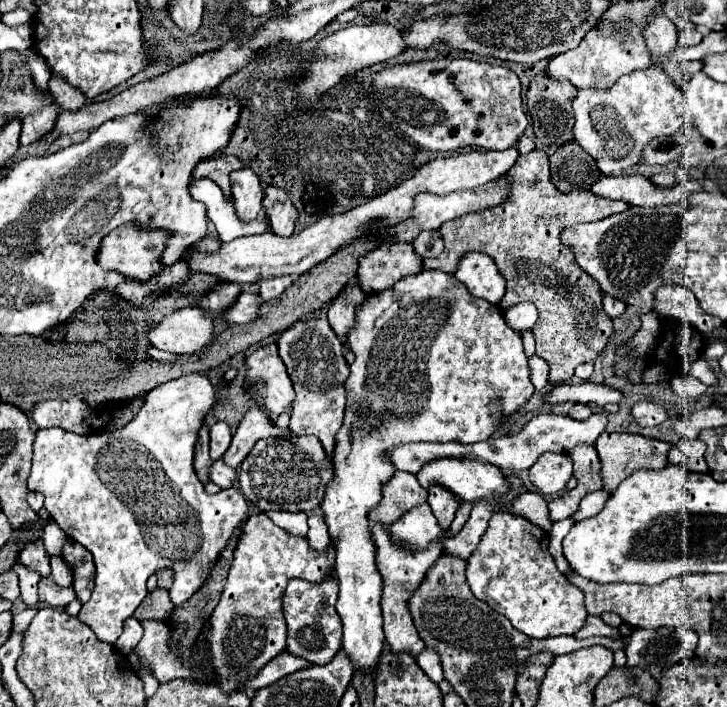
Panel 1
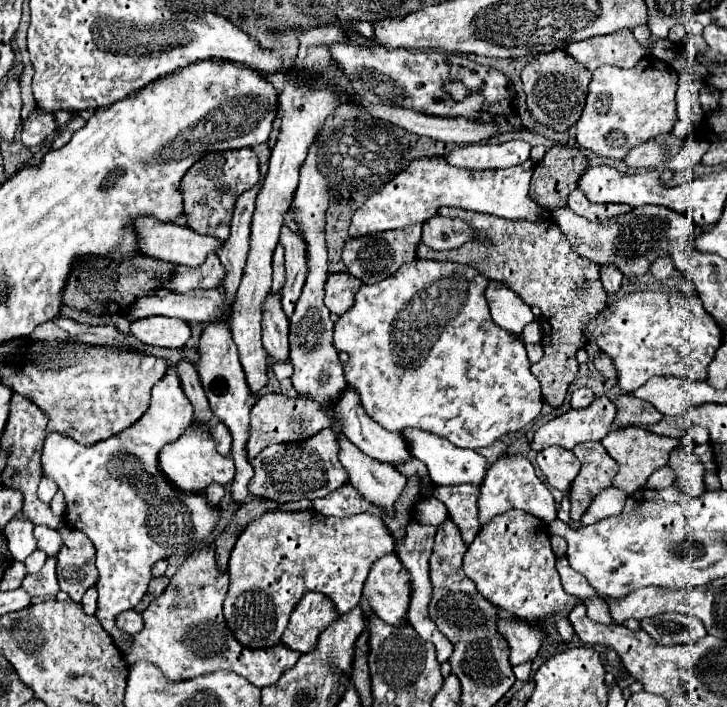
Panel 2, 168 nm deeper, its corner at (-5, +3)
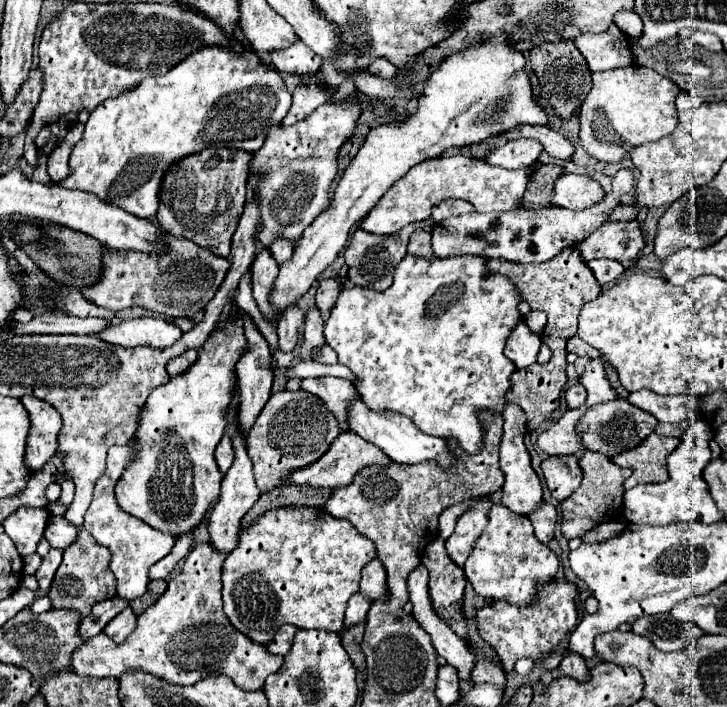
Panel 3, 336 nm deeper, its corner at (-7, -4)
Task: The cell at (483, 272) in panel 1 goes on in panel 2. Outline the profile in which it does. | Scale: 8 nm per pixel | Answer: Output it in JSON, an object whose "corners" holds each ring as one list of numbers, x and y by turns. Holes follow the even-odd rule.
{"corners":[[490,281,486,299,490,303,494,323,500,329,506,329,516,339,522,339,524,327,534,321,534,315,532,315,530,307,522,299,518,299,516,293,506,289,498,281]]}

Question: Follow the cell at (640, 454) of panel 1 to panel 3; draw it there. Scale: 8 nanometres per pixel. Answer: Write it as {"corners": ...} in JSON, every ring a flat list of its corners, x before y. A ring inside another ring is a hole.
{"corners":[[652,432,636,448,616,454,612,462,622,468,632,470,632,476,624,482,624,490,634,488,636,484,642,484,642,482,644,484,666,482,668,480,666,456,676,450,678,442,680,442,678,438,666,438,666,436,658,436,656,432]]}

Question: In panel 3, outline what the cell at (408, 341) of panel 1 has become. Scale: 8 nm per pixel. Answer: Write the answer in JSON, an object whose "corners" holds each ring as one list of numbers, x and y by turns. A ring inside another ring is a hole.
{"corners":[[406,256,400,266,396,268,394,274,394,282,388,290,384,292,374,292,370,288,362,288,362,286,346,286,340,292,340,300,336,302,336,306,330,312,330,318,324,326,324,338,326,344,338,354,340,364,348,366,354,376,356,376,356,390,362,398,362,402,378,412,378,414,386,414,386,412,396,412,402,416,408,416,422,432,430,436,446,438,446,440,456,440,458,446,468,452,468,454,476,454,480,450,484,450,484,424,480,422,480,412,490,412,492,416,502,416,504,408,508,404,506,394,512,388,510,376,512,372,516,372,516,366,504,356,504,342,510,336,510,328,520,320,518,314,518,302,520,296,516,294,514,286,500,274,494,274,488,270,486,260,480,256,458,256,458,258,436,258,436,260,424,260,424,258,416,258,416,256]]}

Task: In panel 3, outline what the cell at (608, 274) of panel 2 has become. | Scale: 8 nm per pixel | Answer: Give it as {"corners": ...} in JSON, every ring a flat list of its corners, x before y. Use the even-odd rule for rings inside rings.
{"corners":[[592,260,592,262,588,262,588,266,592,268,592,272,600,284,610,284,610,282,618,280,626,270,616,260]]}

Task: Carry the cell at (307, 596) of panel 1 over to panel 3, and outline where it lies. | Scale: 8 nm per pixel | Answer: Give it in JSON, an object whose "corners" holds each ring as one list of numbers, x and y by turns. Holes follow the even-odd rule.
{"corners":[[282,626,282,628,276,632,274,640,268,644,268,650,274,652,274,654,286,656,286,654,292,650,292,636,296,634,296,630,298,630,296,626]]}

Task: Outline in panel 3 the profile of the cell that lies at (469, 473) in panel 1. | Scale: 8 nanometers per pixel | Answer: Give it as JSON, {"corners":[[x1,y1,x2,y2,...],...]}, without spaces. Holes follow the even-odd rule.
{"corners":[[356,400,356,402,352,402,352,408,348,412,348,424,350,424,352,432,362,436,370,444,378,446,394,462,418,464,418,462,424,462,424,460,434,460,434,462,438,462,440,468,450,468,452,464,456,464,456,456,452,454,452,450,450,450,450,446,444,438,436,438,436,436,428,436,428,434,420,432,412,424,412,420,408,420,406,416,398,416,398,414,380,416,376,412,368,410,362,400]]}

